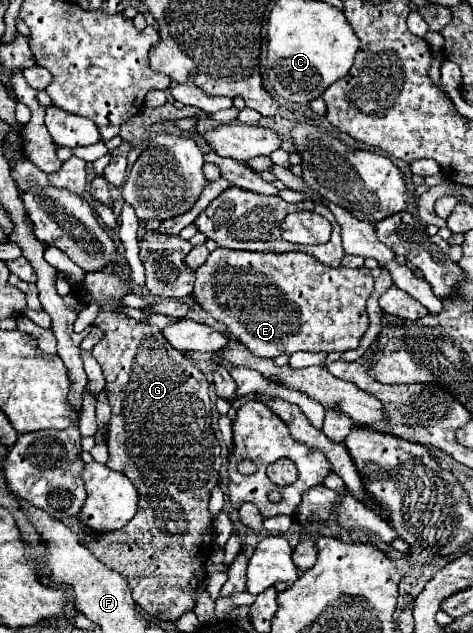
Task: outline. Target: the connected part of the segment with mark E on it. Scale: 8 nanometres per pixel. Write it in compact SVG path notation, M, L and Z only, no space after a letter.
M214 249L206 263L196 269L194 297L204 311L208 311L218 323L226 325L230 335L244 343L258 357L292 355L296 351L350 351L360 345L364 331L368 329L366 299L372 293L374 279L370 269L332 269L316 261L306 253L252 253Z

